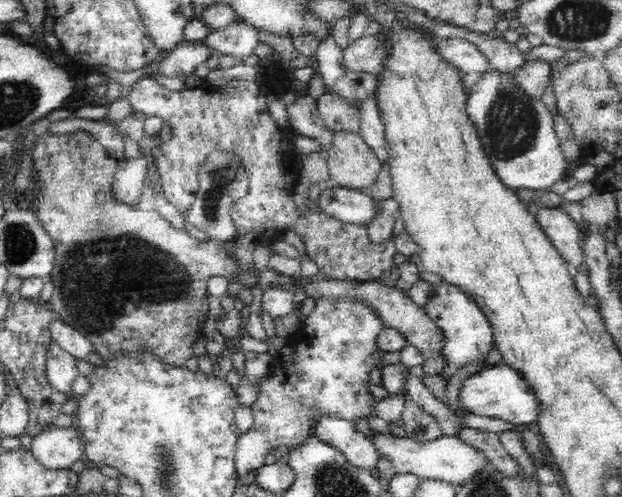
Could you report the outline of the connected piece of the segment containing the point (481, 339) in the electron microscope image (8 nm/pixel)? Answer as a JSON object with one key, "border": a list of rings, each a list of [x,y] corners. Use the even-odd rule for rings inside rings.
{"border":[[[446,282],[434,286],[430,301],[424,305],[430,318],[440,326],[440,330],[446,334],[444,354],[449,359],[450,365],[455,369],[476,361],[486,361],[486,357],[493,341],[493,327],[481,307],[466,292]]]}

